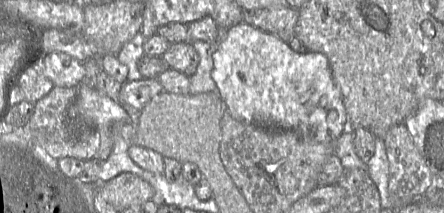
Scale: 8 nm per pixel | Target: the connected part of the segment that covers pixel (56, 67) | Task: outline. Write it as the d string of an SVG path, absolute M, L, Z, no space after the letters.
M61 52L44 54L36 65L56 87L76 88L84 76L82 62Z

